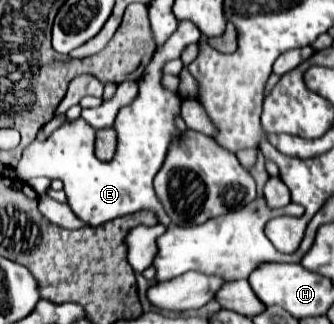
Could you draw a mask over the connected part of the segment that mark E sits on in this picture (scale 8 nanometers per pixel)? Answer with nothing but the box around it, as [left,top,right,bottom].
[16,22,201,226]

